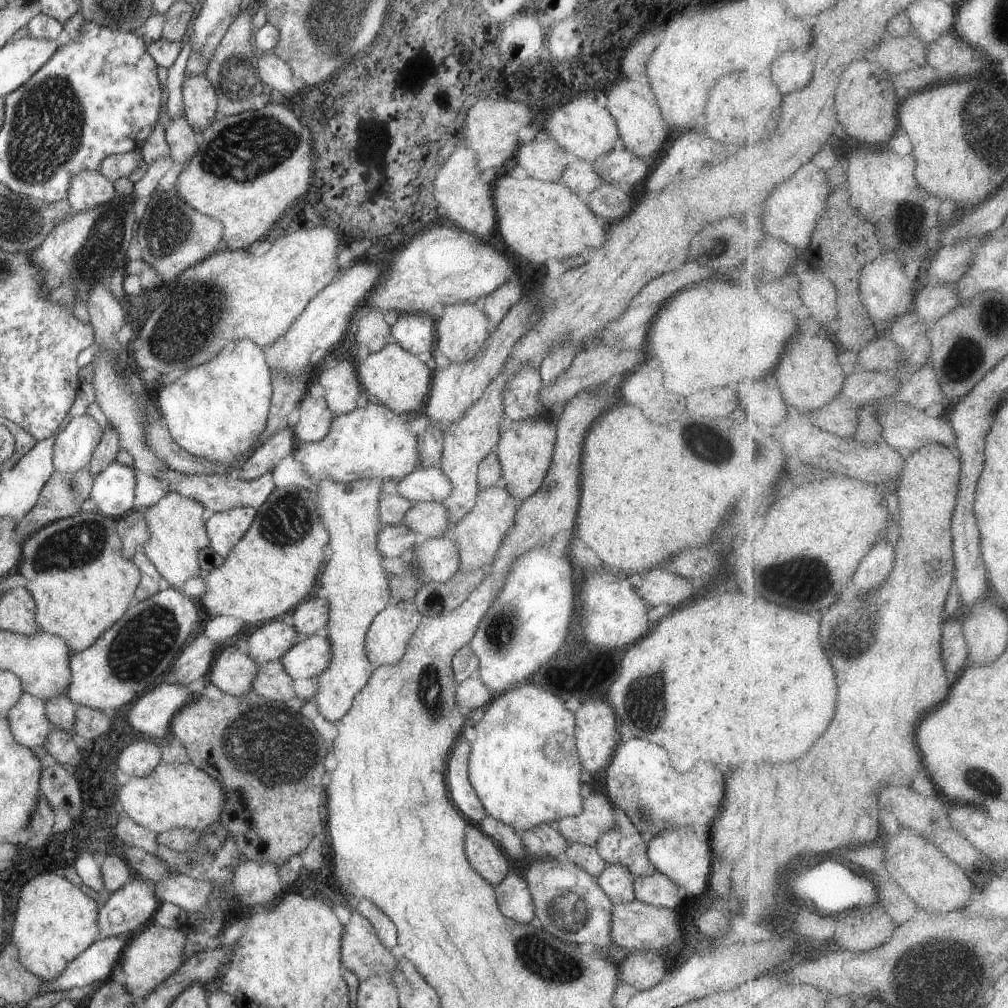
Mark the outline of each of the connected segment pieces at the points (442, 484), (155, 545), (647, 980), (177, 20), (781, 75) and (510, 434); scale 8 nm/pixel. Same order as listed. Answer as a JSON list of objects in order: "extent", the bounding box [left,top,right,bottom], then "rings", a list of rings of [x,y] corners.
[{"extent":[397,466,452,503],"rings":[[[438,466],[418,467],[414,472],[403,476],[397,483],[397,494],[414,503],[444,502],[452,490],[450,478],[444,476],[444,472]]]},{"extent":[141,492,210,593],"rings":[[[167,492],[154,506],[143,510],[143,516],[146,516],[146,524],[150,530],[150,540],[141,550],[170,587],[183,593],[189,579],[202,577],[198,552],[210,547],[210,538],[202,517],[205,507],[196,500],[187,499],[176,492]]]},{"extent":[619,951,665,991],"rings":[[[633,951],[625,958],[619,967],[622,975],[622,983],[627,983],[636,988],[636,991],[645,991],[658,984],[664,972],[665,965],[660,958],[652,958],[654,952]]]},{"extent":[162,2,196,44],"rings":[[[175,2],[165,13],[162,40],[175,44],[188,40],[196,20],[193,5],[188,2]]]},{"extent":[774,50,814,94],"rings":[[[800,50],[786,52],[778,62],[774,62],[774,78],[784,94],[798,92],[812,82],[814,62]]]},{"extent":[478,413,557,502],"rings":[[[545,413],[522,422],[511,422],[502,427],[500,442],[496,452],[488,454],[478,467],[479,488],[494,487],[502,476],[506,482],[506,492],[521,502],[528,500],[542,488],[544,476],[552,464],[554,445],[556,444],[557,426]]]}]

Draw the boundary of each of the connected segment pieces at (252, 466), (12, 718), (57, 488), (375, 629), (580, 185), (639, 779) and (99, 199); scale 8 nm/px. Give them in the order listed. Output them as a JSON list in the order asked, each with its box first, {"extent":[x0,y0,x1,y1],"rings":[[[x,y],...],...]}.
[{"extent":[240,427,298,480],"rings":[[[292,427],[282,428],[274,436],[270,436],[262,446],[259,446],[249,459],[246,459],[240,477],[244,480],[260,478],[274,470],[278,462],[293,454],[298,447]]]},{"extent":[6,693,54,751],"rings":[[[30,693],[22,694],[18,704],[12,706],[6,716],[14,740],[32,751],[44,746],[46,736],[50,736],[54,728],[46,716],[45,700]]]},{"extent":[16,468,94,541],"rings":[[[86,468],[74,474],[64,474],[55,470],[54,474],[50,476],[50,480],[44,484],[44,488],[40,491],[38,502],[22,518],[22,522],[16,525],[16,538],[19,541],[25,541],[32,534],[38,532],[38,530],[42,530],[42,528],[48,526],[48,524],[78,514],[81,511],[80,506],[89,498],[93,484],[94,476]]]},{"extent":[366,601,422,666],"rings":[[[413,601],[388,605],[372,620],[366,634],[366,656],[378,666],[396,666],[418,630],[422,615]]]},{"extent":[558,162,603,199],"rings":[[[574,162],[570,166],[566,165],[566,170],[562,174],[562,178],[558,180],[558,184],[566,186],[577,194],[579,197],[585,199],[590,192],[594,192],[596,188],[603,185],[603,180],[594,172],[594,168],[590,166],[589,162]]]},{"extent":[604,739,724,844],"rings":[[[625,739],[618,743],[614,756],[605,771],[604,788],[606,788],[608,800],[614,807],[624,810],[639,833],[654,834],[656,836],[652,840],[660,840],[664,832],[668,830],[690,828],[694,830],[690,838],[710,844],[708,842],[710,828],[714,823],[714,818],[718,816],[718,808],[724,798],[724,778],[710,762],[698,762],[690,772],[680,774],[670,766],[670,756],[664,748],[650,744],[646,740]]]},{"extent":[67,170,116,213],"rings":[[[82,170],[70,180],[67,201],[74,213],[88,212],[100,204],[106,204],[116,195],[113,183],[104,178],[99,170]]]}]

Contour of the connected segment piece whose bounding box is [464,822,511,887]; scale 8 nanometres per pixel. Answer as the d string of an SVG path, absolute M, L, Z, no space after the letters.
M472 822L465 826L465 837L464 852L472 868L493 887L500 884L511 872L502 849Z

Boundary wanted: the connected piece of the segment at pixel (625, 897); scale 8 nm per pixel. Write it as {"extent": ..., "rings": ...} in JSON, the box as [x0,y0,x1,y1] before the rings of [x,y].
{"extent":[597,864,635,906],"rings":[[[619,864],[607,865],[606,870],[597,878],[597,883],[614,906],[622,905],[635,900],[633,887],[635,876]]]}

